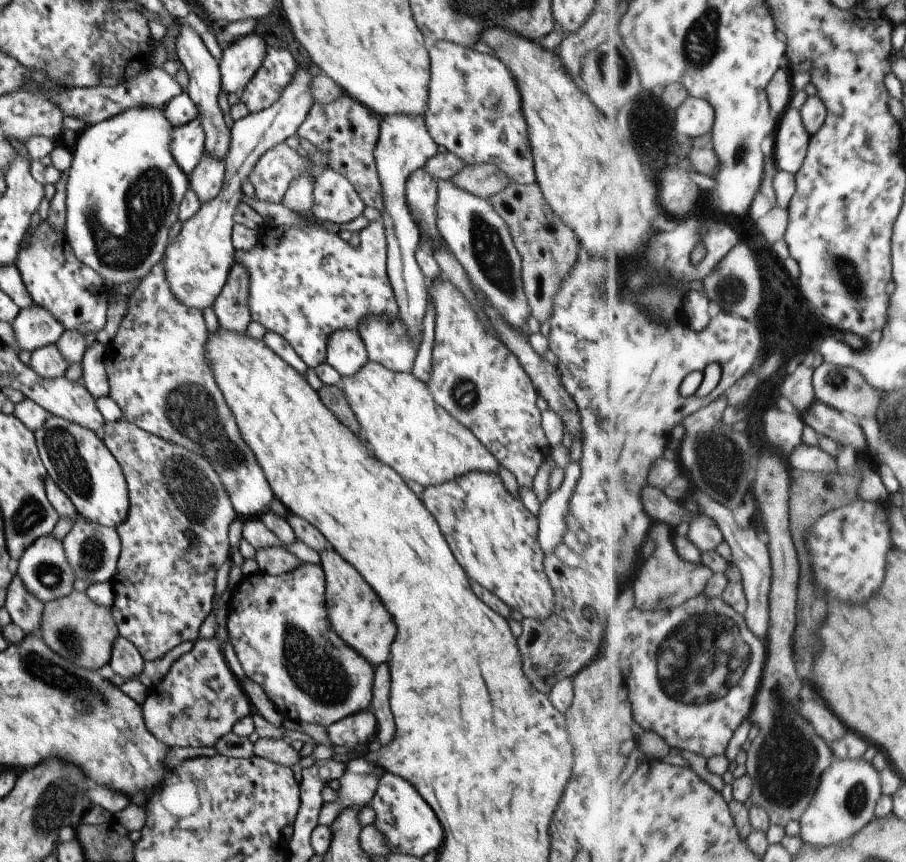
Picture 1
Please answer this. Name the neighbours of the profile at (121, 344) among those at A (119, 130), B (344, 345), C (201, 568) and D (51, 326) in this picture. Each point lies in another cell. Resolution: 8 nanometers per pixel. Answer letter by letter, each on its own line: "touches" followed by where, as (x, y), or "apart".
A: touches (149, 269)
B: apart
C: touches (191, 452)
D: apart

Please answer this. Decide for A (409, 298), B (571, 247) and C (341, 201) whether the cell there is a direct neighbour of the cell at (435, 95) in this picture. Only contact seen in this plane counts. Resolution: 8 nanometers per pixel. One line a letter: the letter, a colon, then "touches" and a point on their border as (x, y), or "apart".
A: touches (428, 130)
B: touches (522, 183)
C: apart

